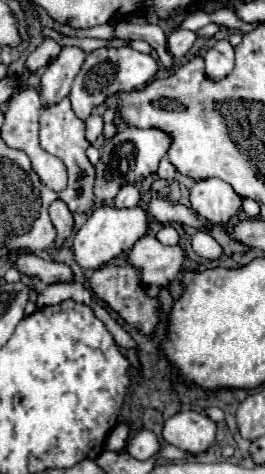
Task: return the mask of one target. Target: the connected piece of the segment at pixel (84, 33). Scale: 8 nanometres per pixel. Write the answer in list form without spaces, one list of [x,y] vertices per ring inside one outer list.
[[[62,25],[60,33],[64,33],[66,37],[98,37],[104,41],[114,39],[114,27],[112,25],[100,25],[100,27],[92,27],[92,29],[72,29],[68,25]]]

